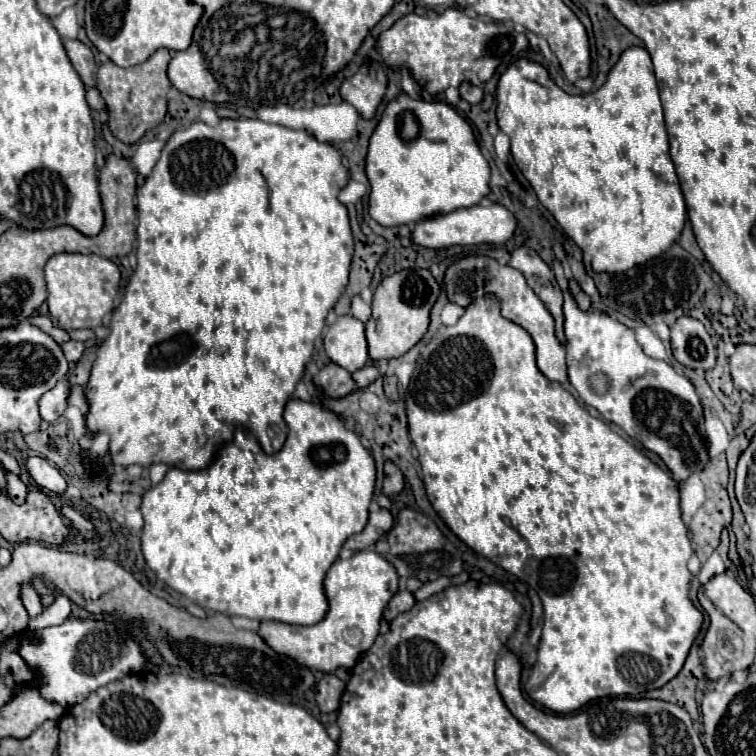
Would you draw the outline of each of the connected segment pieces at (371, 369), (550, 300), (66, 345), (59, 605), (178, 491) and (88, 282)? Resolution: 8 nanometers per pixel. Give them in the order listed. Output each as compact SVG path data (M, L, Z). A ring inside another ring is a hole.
M366 365L364 368L354 372L352 377L354 378L357 388L361 389L373 381L375 381L379 376L379 371L376 365Z
M516 248L512 252L512 258L508 262L508 266L520 270L528 282L528 286L536 292L536 296L544 302L544 306L548 308L548 312L552 314L554 322L556 322L556 338L566 344L566 336L564 336L564 316L560 312L562 306L562 290L558 288L558 282L554 280L554 274L550 270L548 264L544 264L540 260L540 256L530 250L530 248Z
M68 340L68 342L62 342L60 348L62 348L62 352L64 352L68 362L78 362L78 358L82 356L86 344L84 342L76 342L76 340Z
M56 594L54 602L50 606L46 606L42 610L42 614L38 614L28 626L30 628L46 628L46 626L60 624L68 616L70 616L70 600L64 594Z
M292 396L286 404L284 418L288 424L288 438L286 438L282 450L276 454L266 454L250 430L238 428L234 432L232 442L226 446L226 456L218 456L216 462L212 462L208 468L198 470L198 472L170 468L166 472L162 484L152 486L142 498L140 510L144 516L144 528L142 528L140 540L142 540L142 554L146 558L146 564L154 570L154 574L160 580L164 580L172 590L190 598L192 602L196 602L204 608L216 610L216 612L224 612L228 616L244 616L244 618L252 618L252 620L278 620L278 622L286 622L286 624L310 626L310 624L320 622L328 610L328 602L326 602L326 594L324 594L324 586L322 586L326 570L336 560L346 538L362 532L368 522L368 506L372 502L374 484L376 484L376 462L374 462L370 450L362 446L356 430L346 428L342 416L324 408L322 404L304 402L304 400Z
M56 254L46 264L46 282L46 302L54 320L64 328L96 328L102 326L106 316L114 310L120 270L112 260L98 254Z

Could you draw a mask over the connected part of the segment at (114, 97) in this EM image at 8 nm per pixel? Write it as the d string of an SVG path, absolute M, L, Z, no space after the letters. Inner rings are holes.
M160 48L148 58L148 62L132 68L120 68L112 62L106 62L98 68L96 88L100 90L100 96L106 102L110 132L124 144L134 144L144 136L148 128L154 128L164 120L166 92L170 88L170 80L166 76L168 62L170 62L170 52L166 48Z

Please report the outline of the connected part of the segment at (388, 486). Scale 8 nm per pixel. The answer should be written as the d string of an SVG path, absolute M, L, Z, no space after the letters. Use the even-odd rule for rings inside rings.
M386 462L384 474L386 474L386 476L384 476L382 492L384 492L386 496L396 496L396 494L400 494L402 488L404 488L404 476L402 476L402 472L398 470L398 466L394 466L392 462Z

